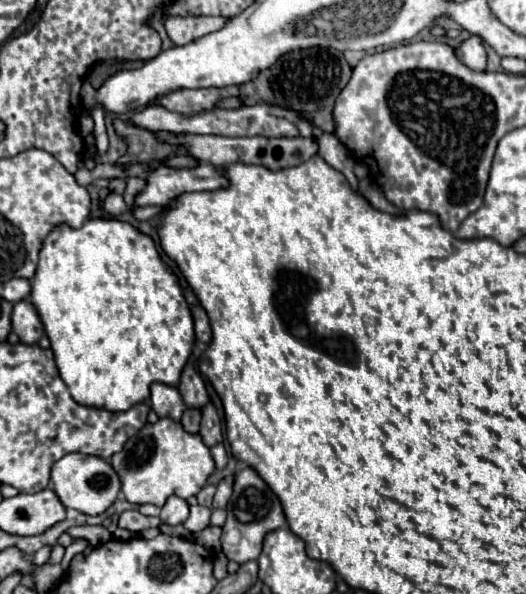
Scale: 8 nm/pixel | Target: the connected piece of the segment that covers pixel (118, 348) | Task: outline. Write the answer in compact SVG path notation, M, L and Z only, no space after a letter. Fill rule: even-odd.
M94 217L88 219L80 229L72 229L70 225L62 223L58 225L46 239L40 251L40 261L38 261L38 269L36 275L32 277L32 293L30 293L30 301L36 307L36 311L40 313L40 319L44 323L46 335L50 339L52 351L54 351L54 359L60 371L62 381L66 383L66 387L70 389L70 395L76 403L80 405L90 405L90 407L100 407L100 409L108 409L108 411L128 411L130 407L134 407L136 403L142 403L150 397L150 385L154 381L158 383L166 383L176 387L180 381L180 373L184 363L188 361L190 353L192 353L192 345L194 345L194 321L192 321L192 313L190 307L184 299L178 275L162 261L156 243L150 235L142 233L140 229L132 227L126 221L118 221L118 219L102 219L102 217Z

